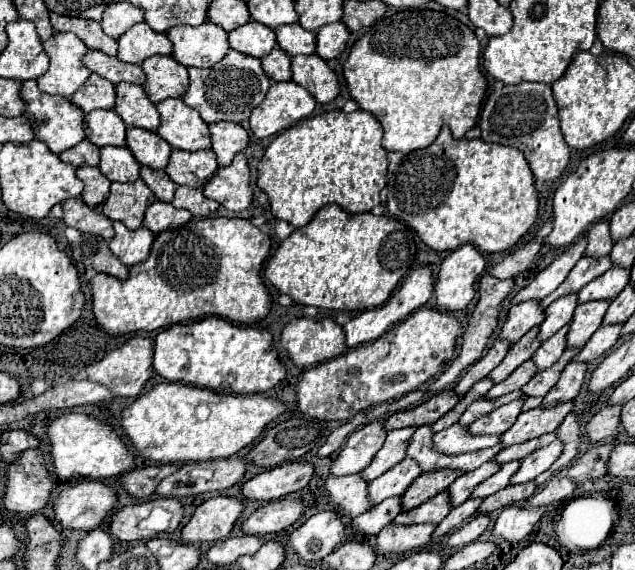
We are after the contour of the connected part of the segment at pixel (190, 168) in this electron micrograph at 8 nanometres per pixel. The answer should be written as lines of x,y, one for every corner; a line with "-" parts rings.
175,149
165,171
177,185
203,189
209,177
213,177
213,173
217,171
217,167
217,157
211,149
195,153

